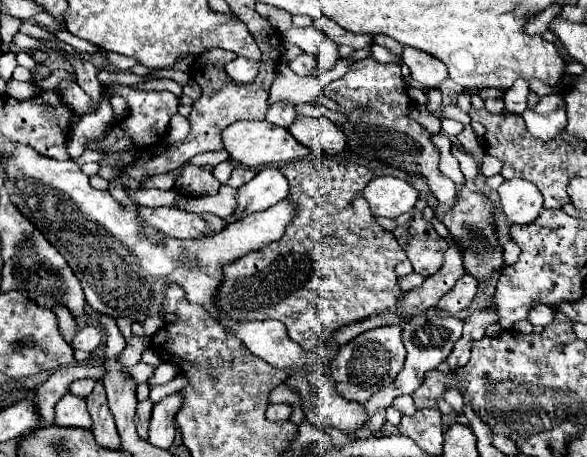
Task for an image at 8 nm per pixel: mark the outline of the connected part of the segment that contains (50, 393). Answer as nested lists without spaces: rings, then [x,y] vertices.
[[[79,363],[57,369],[45,383],[37,387],[37,413],[41,417],[39,427],[47,427],[55,423],[55,405],[57,401],[67,395],[67,387],[77,379],[97,379],[101,381],[105,375],[103,365],[91,365],[91,363]]]

